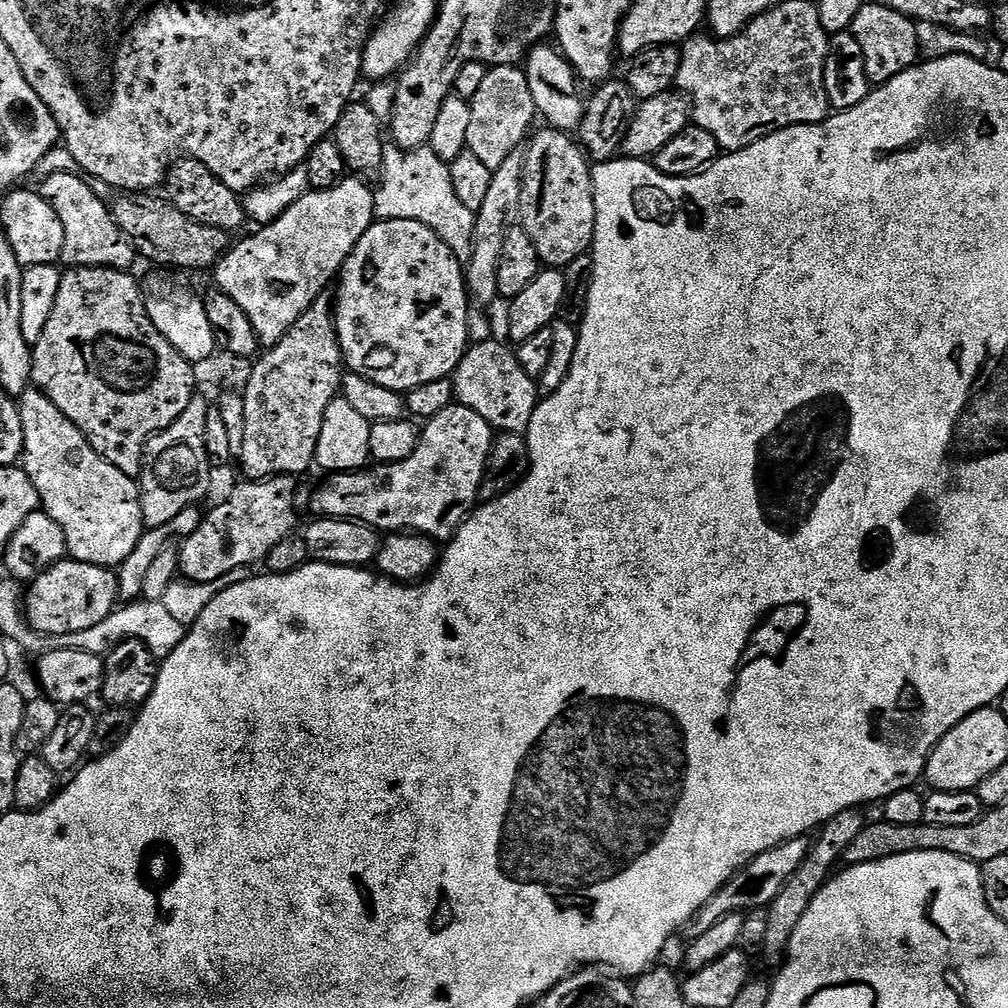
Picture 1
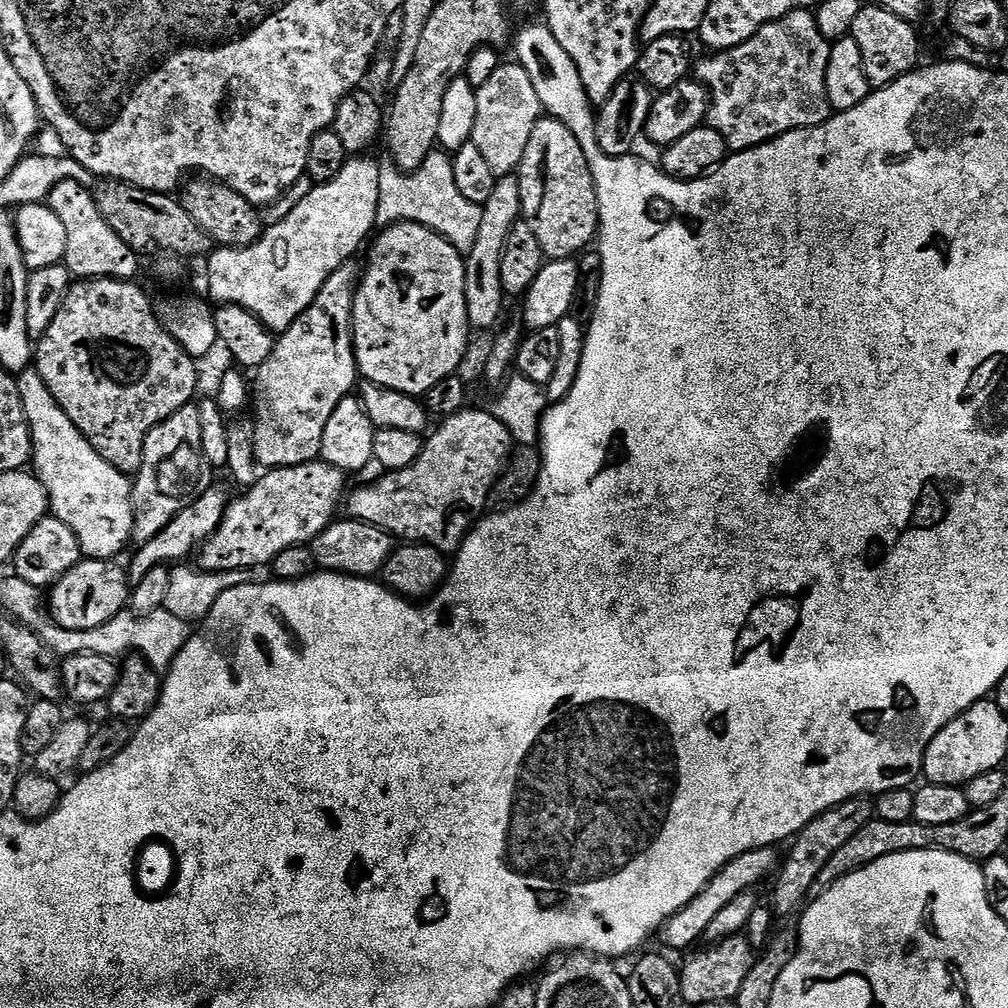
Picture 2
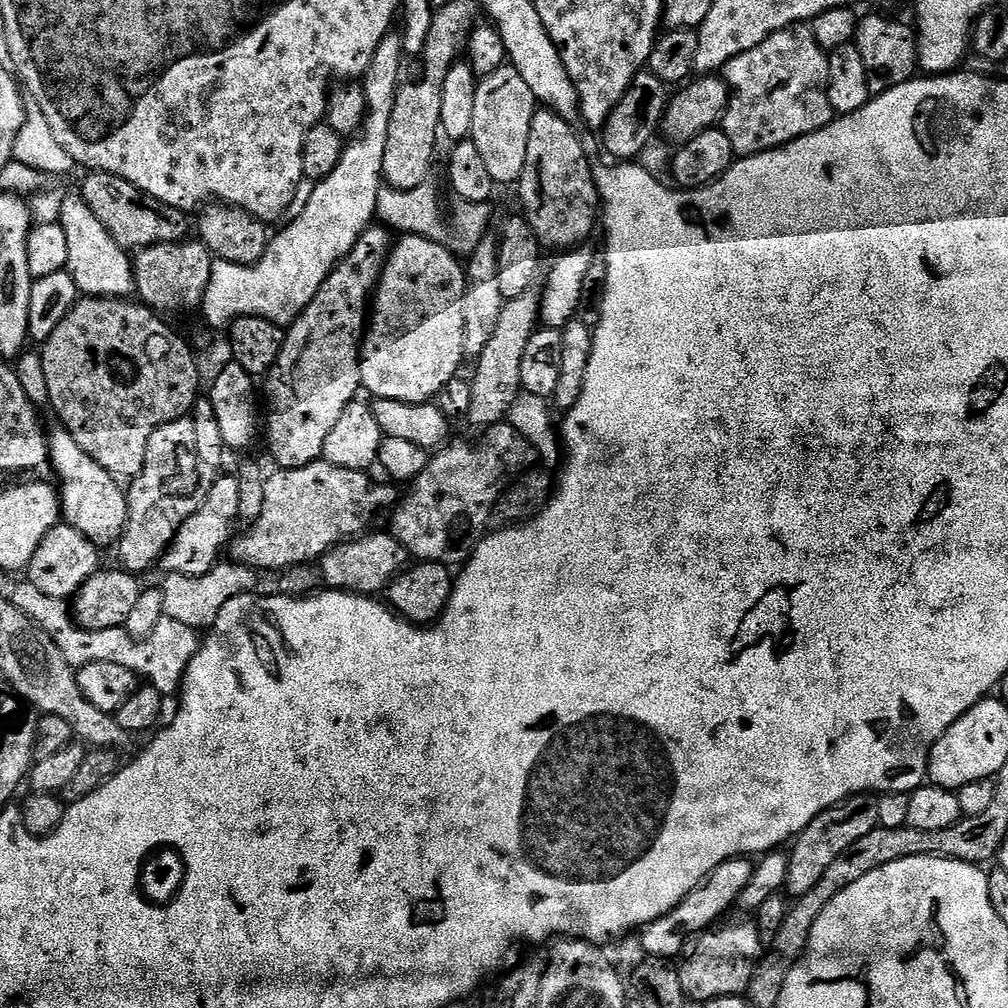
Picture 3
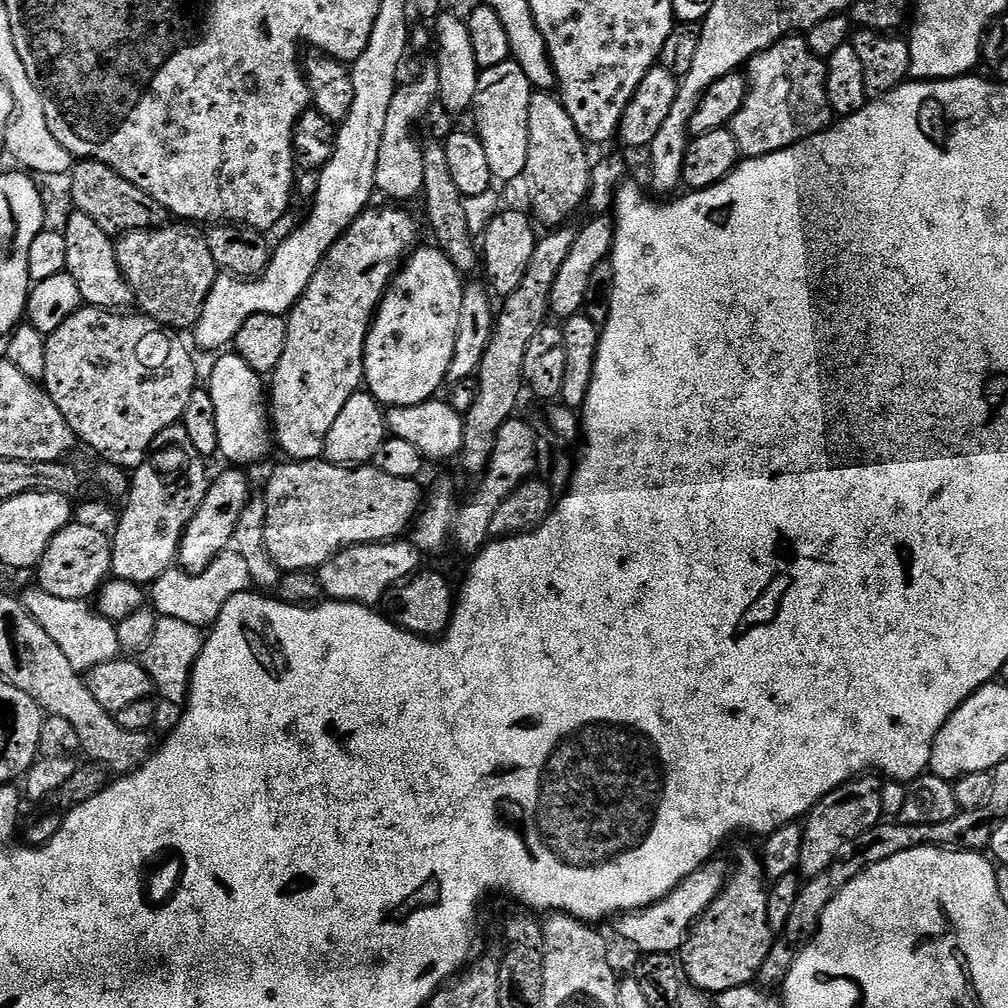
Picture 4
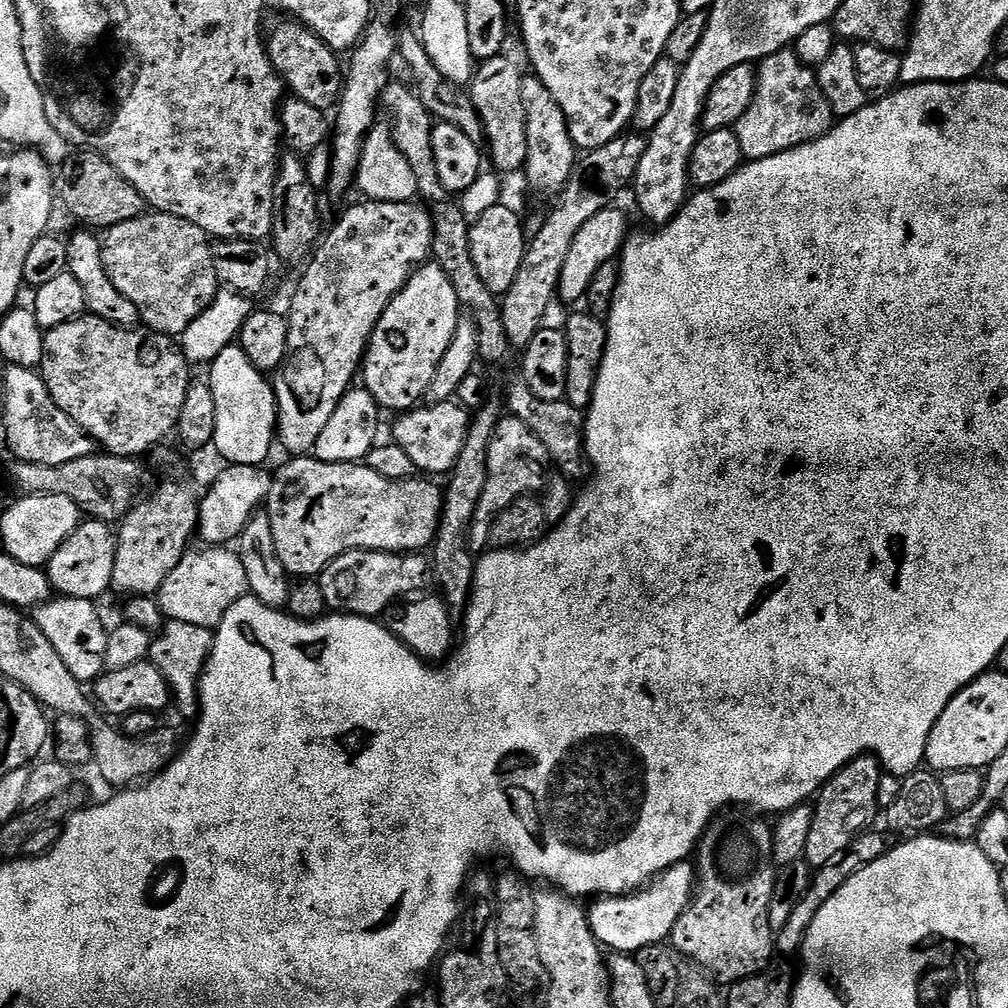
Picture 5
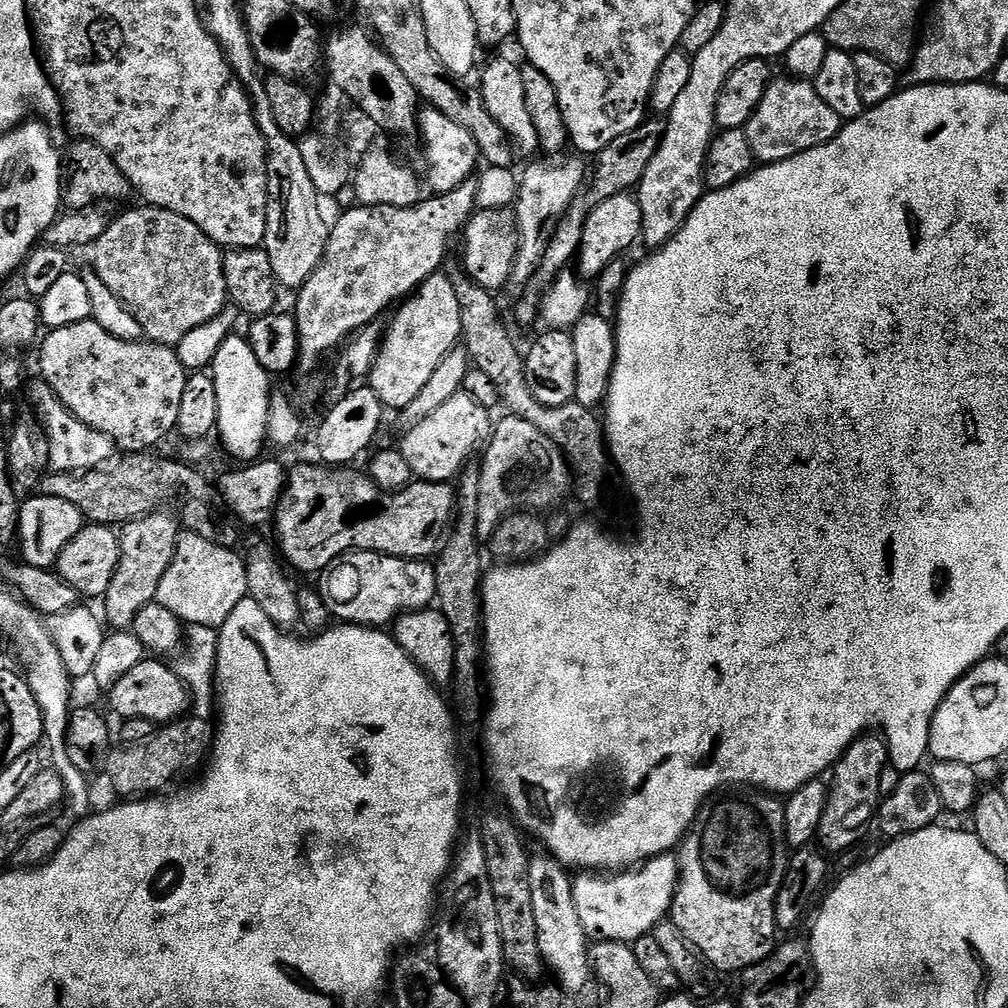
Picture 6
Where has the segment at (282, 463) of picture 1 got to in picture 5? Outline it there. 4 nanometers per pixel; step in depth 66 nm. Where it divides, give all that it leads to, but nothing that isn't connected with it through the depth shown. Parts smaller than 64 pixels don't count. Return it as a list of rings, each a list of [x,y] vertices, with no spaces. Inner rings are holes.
[[[367,198],[359,201],[353,208],[348,208],[344,212],[344,217],[333,226],[327,229],[326,235],[319,241],[318,247],[313,251],[310,259],[303,265],[304,277],[300,280],[300,285],[296,288],[296,297],[292,300],[292,312],[288,316],[288,359],[284,361],[282,367],[275,373],[274,387],[276,394],[276,426],[278,429],[278,444],[286,451],[292,452],[293,457],[309,455],[315,449],[318,437],[322,435],[322,429],[326,427],[326,422],[330,422],[330,417],[334,415],[334,410],[338,402],[353,387],[358,373],[362,368],[364,353],[368,350],[368,341],[372,339],[372,331],[378,326],[386,306],[397,296],[406,286],[406,282],[412,273],[425,263],[432,256],[432,214],[423,203],[420,202],[378,202]]]

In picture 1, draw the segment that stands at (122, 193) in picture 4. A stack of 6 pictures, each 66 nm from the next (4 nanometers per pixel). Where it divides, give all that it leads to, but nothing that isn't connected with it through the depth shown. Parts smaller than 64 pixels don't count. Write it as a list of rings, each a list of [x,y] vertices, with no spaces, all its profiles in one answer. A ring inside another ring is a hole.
[[[130,192],[117,195],[116,201],[111,201],[112,217],[114,222],[126,234],[126,238],[135,246],[137,253],[148,260],[153,260],[153,265],[167,266],[169,269],[176,268],[208,268],[215,269],[215,266],[224,253],[230,247],[229,233],[222,231],[218,226],[206,226],[202,222],[194,222],[194,218],[186,218],[182,210],[178,210],[171,202],[160,194],[145,194],[142,192]]]

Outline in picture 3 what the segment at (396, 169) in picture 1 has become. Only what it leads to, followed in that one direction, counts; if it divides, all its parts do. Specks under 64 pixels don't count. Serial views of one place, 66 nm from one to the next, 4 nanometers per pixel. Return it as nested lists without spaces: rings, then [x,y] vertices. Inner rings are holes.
[[[432,182],[419,184],[412,190],[398,190],[384,186],[376,196],[376,216],[381,225],[392,230],[397,228],[397,233],[400,234],[412,234],[417,231],[416,224],[424,224],[422,234],[426,238],[457,254],[463,252],[471,254],[484,240],[489,233],[488,222],[492,218],[492,207],[491,203],[456,202],[452,208],[452,216],[444,216],[444,204],[440,201],[440,192]]]

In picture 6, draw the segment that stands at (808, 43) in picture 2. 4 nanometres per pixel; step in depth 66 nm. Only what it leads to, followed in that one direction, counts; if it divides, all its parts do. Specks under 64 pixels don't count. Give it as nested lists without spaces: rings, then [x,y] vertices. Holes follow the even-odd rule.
[[[804,78],[783,79],[773,79],[768,85],[766,94],[762,94],[762,102],[758,102],[758,110],[754,110],[750,122],[744,127],[746,138],[750,138],[750,150],[754,150],[761,165],[777,164],[806,150],[814,150],[830,142],[842,127],[838,114],[818,98],[815,83]]]

